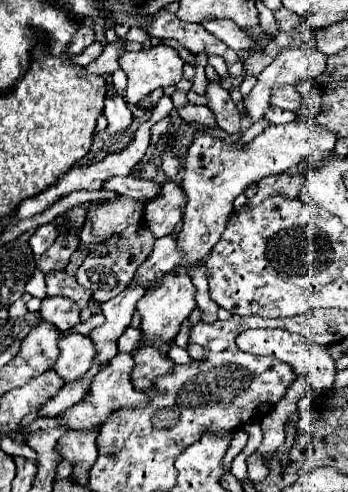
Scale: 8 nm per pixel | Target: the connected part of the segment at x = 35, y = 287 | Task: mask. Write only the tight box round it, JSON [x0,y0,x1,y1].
[25,269,46,300]

